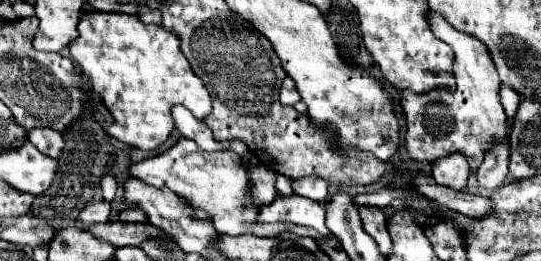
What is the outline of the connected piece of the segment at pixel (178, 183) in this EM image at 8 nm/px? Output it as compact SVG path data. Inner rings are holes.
M181 138L173 148L163 152L161 156L143 160L139 164L133 164L129 168L133 178L143 180L145 184L151 184L155 188L169 188L177 196L185 198L199 210L199 214L211 216L215 222L215 228L221 234L237 236L237 234L255 234L255 236L265 236L273 238L283 232L295 232L297 236L311 236L319 240L317 232L311 228L303 228L297 224L289 222L279 222L279 224L261 224L257 220L257 214L263 206L269 206L273 200L277 200L281 194L275 188L275 170L257 164L257 186L251 186L251 176L247 172L247 166L237 154L231 152L205 152L201 150L195 142Z

